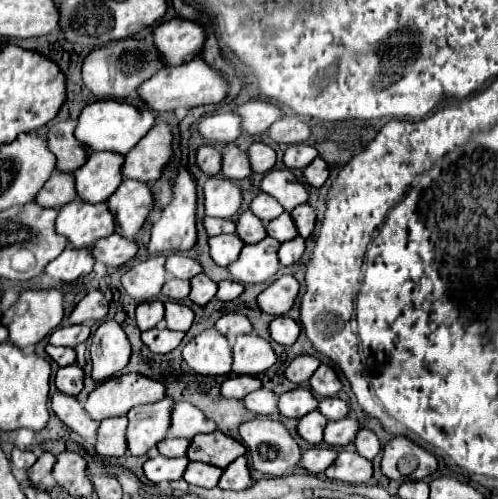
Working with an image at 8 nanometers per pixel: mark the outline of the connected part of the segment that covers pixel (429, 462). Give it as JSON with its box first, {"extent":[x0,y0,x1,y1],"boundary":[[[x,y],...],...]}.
{"extent":[381,437,437,481],"boundary":[[[393,437],[383,447],[381,471],[387,479],[419,481],[437,469],[437,459],[407,437]]]}

